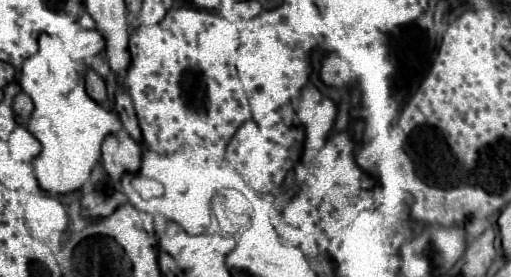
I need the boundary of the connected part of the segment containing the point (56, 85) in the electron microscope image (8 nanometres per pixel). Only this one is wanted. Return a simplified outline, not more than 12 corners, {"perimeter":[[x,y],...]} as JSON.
{"perimeter":[[40,36],[20,86],[50,194],[80,190],[122,130],[86,94],[82,62]]}

